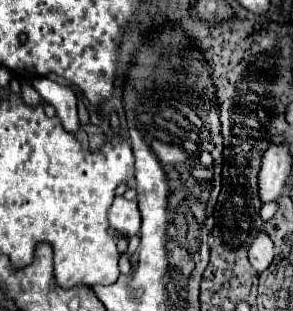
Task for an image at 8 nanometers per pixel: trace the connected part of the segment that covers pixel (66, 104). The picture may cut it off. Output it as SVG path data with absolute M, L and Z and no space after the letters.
M39 77L33 81L33 89L41 95L41 99L55 107L57 117L61 119L63 129L77 135L79 133L79 115L77 115L77 97L69 87L63 87L47 77Z

